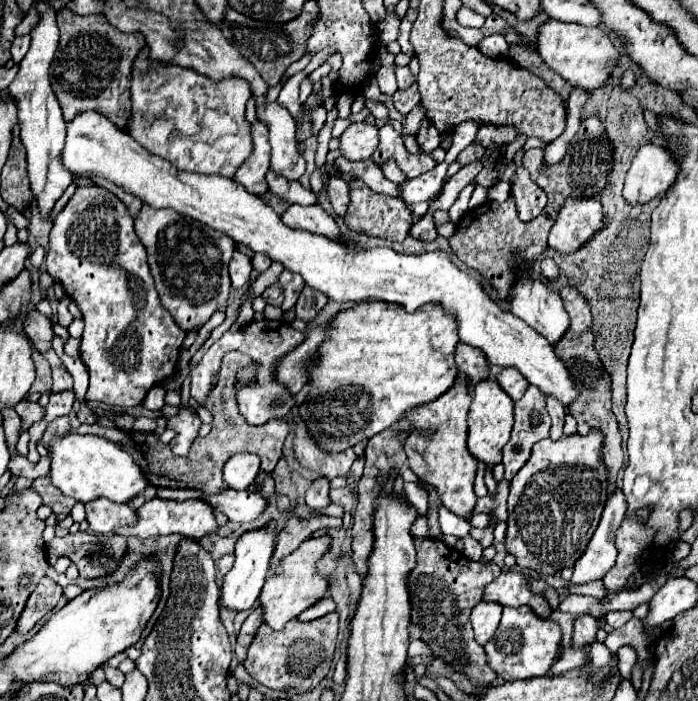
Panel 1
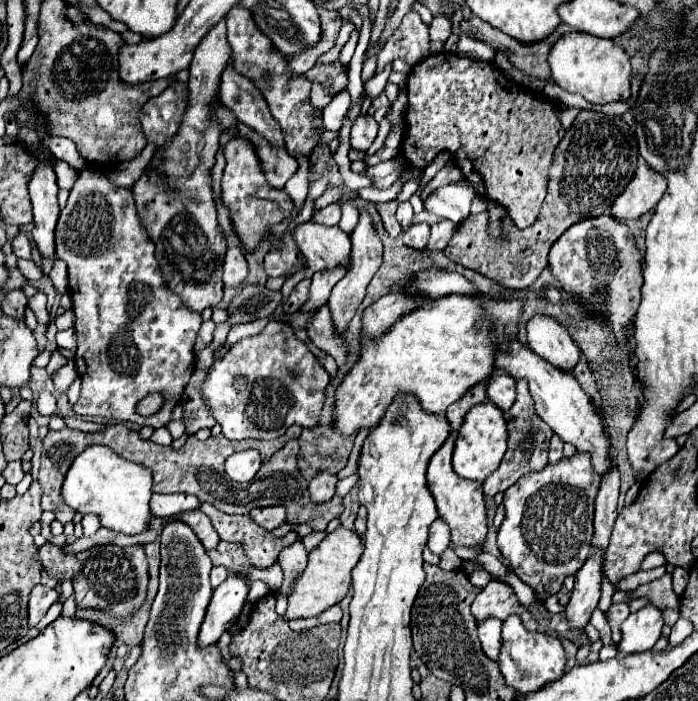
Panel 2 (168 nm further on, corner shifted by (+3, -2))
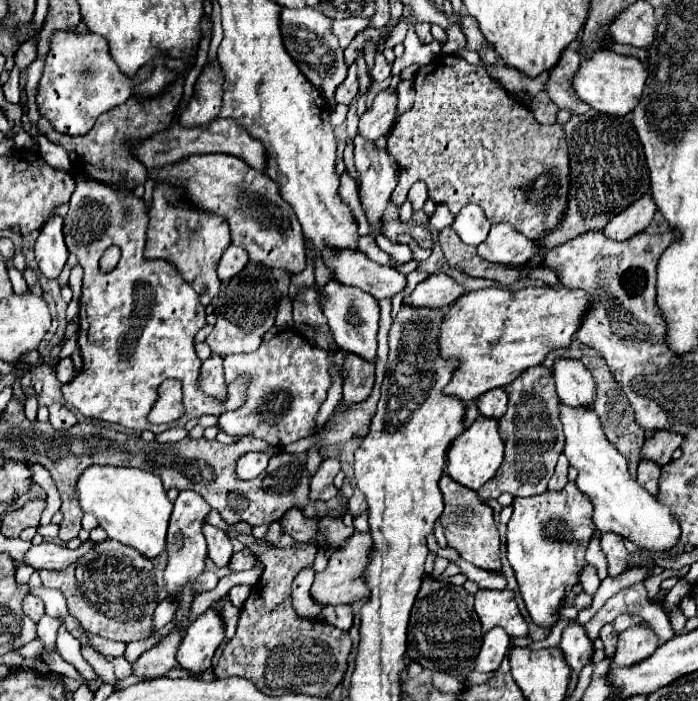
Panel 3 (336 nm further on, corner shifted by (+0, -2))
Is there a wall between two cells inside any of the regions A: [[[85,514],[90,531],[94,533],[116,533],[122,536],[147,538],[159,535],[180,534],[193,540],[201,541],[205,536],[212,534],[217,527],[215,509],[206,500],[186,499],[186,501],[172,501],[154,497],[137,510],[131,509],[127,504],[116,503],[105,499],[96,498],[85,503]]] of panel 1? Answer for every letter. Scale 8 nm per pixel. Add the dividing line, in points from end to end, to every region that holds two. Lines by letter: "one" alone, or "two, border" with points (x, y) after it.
A: two, border (136, 510), (136, 523), (133, 526), (119, 527), (113, 532)

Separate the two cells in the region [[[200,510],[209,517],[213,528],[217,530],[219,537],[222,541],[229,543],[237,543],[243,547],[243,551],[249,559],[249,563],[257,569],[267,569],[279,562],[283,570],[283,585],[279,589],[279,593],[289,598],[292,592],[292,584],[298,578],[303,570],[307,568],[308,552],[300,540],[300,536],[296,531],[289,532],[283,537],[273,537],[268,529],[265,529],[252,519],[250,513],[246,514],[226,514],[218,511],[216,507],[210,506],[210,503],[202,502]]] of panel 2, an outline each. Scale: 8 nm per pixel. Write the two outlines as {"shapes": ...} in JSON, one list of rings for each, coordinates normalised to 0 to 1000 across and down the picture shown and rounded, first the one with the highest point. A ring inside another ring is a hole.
{"shapes":[[[[289,716],[287,728],[299,738],[305,753],[311,756],[314,766],[318,772],[327,772],[328,775],[340,775],[348,780],[348,786],[357,797],[357,803],[368,812],[383,812],[390,809],[398,802],[400,790],[408,780],[414,780],[430,772],[430,765],[424,757],[414,759],[414,762],[405,766],[391,766],[384,755],[380,755],[361,740],[358,732],[352,733],[324,733],[318,729],[312,729],[309,723],[301,722],[301,718]]],[[[431,770],[404,783],[398,795],[398,802],[407,820],[405,835],[403,835],[398,845],[414,853],[421,827],[434,817],[441,805],[441,787],[437,785],[437,779],[434,779]]]]}

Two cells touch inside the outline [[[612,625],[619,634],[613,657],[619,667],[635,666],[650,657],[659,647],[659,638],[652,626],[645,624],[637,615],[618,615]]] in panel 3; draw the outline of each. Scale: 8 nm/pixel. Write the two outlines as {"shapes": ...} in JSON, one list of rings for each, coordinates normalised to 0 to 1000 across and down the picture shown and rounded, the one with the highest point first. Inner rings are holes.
{"shapes":[[[[895,874],[885,877],[885,880],[883,880],[877,887],[877,892],[880,892],[880,899],[883,899],[883,903],[888,904],[895,897],[900,897],[900,893],[914,892],[921,889],[923,887],[918,883],[918,880]]],[[[924,889],[900,893],[885,906],[880,946],[887,951],[910,950],[943,926],[944,910],[934,893]]]]}

